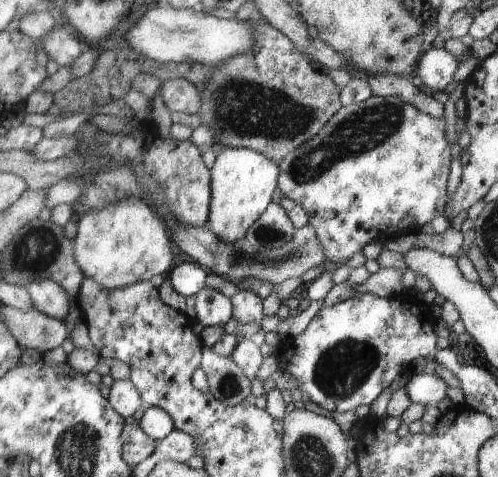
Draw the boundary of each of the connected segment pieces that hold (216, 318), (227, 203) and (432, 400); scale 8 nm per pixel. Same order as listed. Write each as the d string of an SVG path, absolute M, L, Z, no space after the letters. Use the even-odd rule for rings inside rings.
M205 286L195 297L195 317L204 328L227 324L234 317L232 299L216 289Z
M229 147L216 157L212 172L212 203L208 227L228 243L238 243L271 206L280 177L279 164L243 147Z
M435 372L422 375L411 374L404 389L411 397L413 403L435 407L447 396L447 382Z

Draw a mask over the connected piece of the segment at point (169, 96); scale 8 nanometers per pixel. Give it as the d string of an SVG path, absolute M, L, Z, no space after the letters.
M166 79L160 95L170 111L197 114L202 110L202 92L187 79Z

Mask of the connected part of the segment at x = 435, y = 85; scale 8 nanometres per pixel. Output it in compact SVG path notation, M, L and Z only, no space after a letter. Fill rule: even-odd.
M432 46L419 61L416 74L423 84L433 90L445 90L459 68L457 55L448 52L444 48Z

